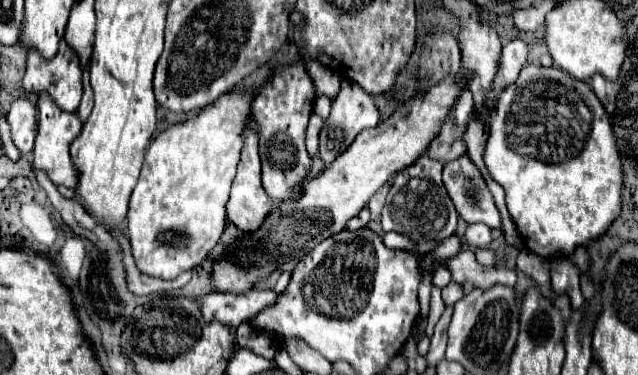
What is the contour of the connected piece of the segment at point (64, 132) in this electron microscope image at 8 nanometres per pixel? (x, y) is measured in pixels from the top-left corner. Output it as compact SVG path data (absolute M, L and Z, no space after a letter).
M47 92L39 94L37 110L39 110L39 130L37 130L35 148L33 148L33 164L37 168L43 168L57 186L65 184L69 188L75 188L77 182L79 182L79 172L77 172L77 168L71 160L69 146L71 146L73 138L79 134L79 128L83 126L83 120L77 116L77 112L67 114L65 110L61 110Z

